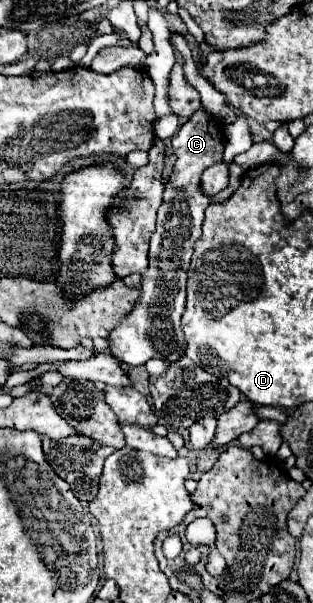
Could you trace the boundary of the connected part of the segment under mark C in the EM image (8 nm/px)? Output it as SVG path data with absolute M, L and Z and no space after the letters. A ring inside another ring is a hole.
M202 108L182 124L172 138L172 152L178 156L174 170L164 186L164 200L158 208L156 230L150 238L148 270L142 274L142 288L136 306L112 328L108 336L110 354L128 366L142 366L150 358L160 358L166 362L176 362L184 356L186 340L180 324L180 316L186 304L186 270L190 266L194 242L200 238L200 226L204 220L204 210L210 198L200 192L200 176L206 168L222 162L224 154L224 134L222 124Z

